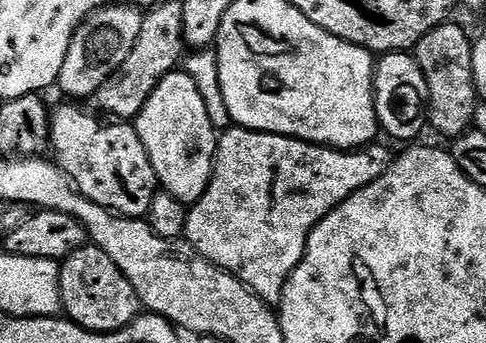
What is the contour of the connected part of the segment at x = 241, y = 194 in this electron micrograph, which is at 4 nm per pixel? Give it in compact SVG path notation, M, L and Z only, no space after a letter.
M231 126L229 129L221 132L218 140L218 151L214 155L214 173L210 176L208 189L186 212L186 234L184 238L209 263L215 263L221 271L227 271L229 275L235 275L249 291L253 291L254 294L260 296L262 302L277 305L282 301L286 279L296 269L296 265L300 265L300 261L304 257L310 231L316 229L316 225L321 219L328 217L328 213L332 213L332 209L336 209L344 200L352 197L352 193L364 189L390 168L392 154L390 155L388 148L378 146L371 145L365 149L340 151L333 147L323 147L317 143L306 143L302 139L292 139L288 135L269 135L267 131L249 131L246 127Z

